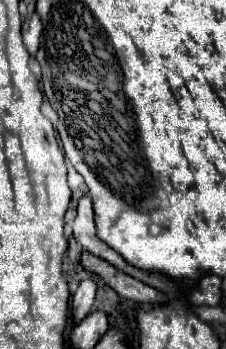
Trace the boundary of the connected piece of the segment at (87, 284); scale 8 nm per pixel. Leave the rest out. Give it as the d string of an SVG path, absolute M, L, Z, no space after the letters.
M83 280L77 288L77 292L73 294L71 298L71 314L73 314L73 320L75 322L81 322L89 312L91 312L91 306L93 306L93 300L95 300L95 282L93 280Z

